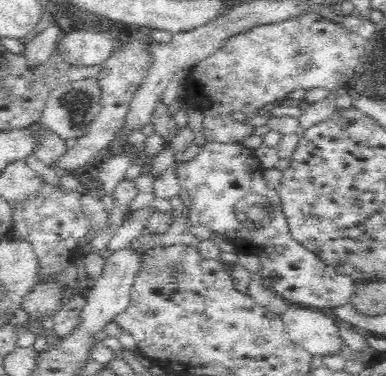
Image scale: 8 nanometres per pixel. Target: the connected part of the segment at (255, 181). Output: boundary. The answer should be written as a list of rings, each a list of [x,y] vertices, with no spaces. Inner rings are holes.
[[[207,140],[202,147],[200,147],[200,151],[198,154],[190,161],[176,161],[172,165],[172,172],[176,174],[176,178],[178,178],[178,182],[180,182],[180,187],[182,190],[182,196],[186,200],[186,202],[191,203],[189,207],[189,214],[188,214],[188,223],[194,225],[202,225],[207,226],[210,231],[212,231],[213,235],[215,235],[216,231],[224,231],[225,235],[227,234],[227,239],[231,241],[232,244],[236,244],[238,250],[243,250],[247,253],[255,254],[260,259],[261,265],[261,272],[266,276],[270,277],[271,281],[271,290],[275,290],[278,294],[285,297],[287,303],[298,305],[301,307],[310,307],[313,309],[323,309],[329,310],[331,308],[340,307],[340,305],[346,305],[346,303],[350,303],[354,294],[356,293],[356,282],[342,274],[338,274],[338,271],[333,267],[326,266],[316,254],[312,251],[308,251],[306,248],[302,247],[302,245],[298,244],[298,242],[294,241],[292,238],[292,234],[290,234],[290,230],[288,230],[288,226],[286,223],[286,216],[284,215],[281,200],[277,195],[275,189],[270,189],[267,185],[266,181],[263,178],[263,171],[265,168],[260,163],[260,160],[255,156],[254,150],[246,148],[242,143],[226,143],[225,141],[214,141]],[[246,232],[254,233],[253,242],[248,242],[244,240],[241,235],[245,234]]]

